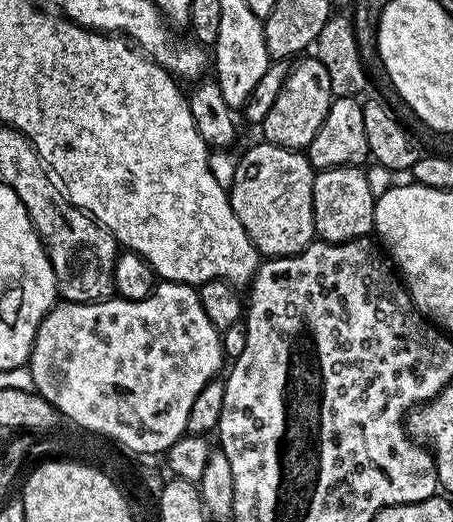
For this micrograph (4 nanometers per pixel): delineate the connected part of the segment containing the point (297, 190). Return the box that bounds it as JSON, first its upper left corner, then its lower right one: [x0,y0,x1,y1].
[229,142,316,257]

